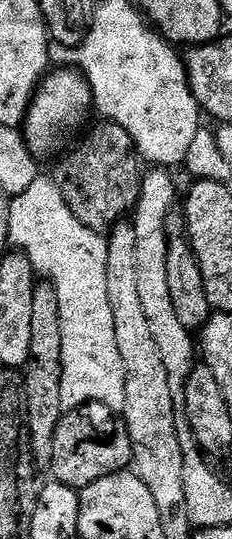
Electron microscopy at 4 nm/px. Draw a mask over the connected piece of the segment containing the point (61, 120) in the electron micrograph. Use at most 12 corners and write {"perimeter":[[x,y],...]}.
{"perimeter":[[72,68],[49,73],[22,123],[31,154],[61,153],[92,89]]}

